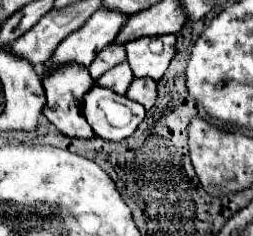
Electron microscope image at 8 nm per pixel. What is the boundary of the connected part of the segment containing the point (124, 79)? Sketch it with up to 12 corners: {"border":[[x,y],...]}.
{"border":[[121,62],[97,80],[115,94],[125,94],[133,76],[129,64]]}

